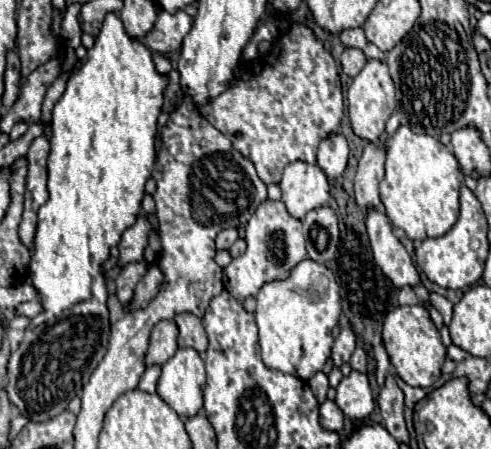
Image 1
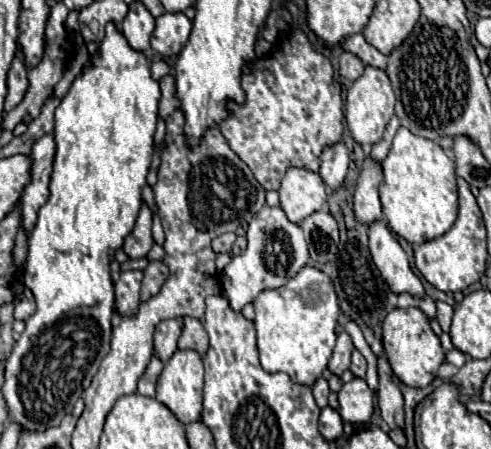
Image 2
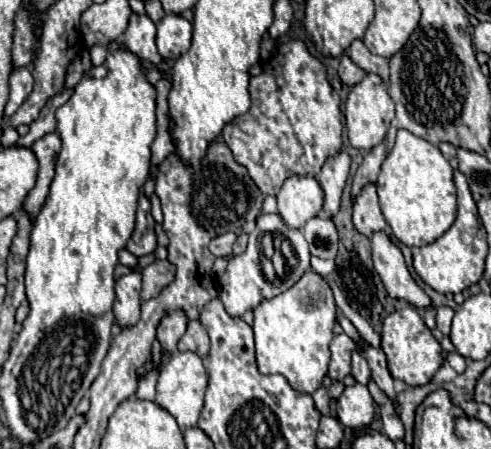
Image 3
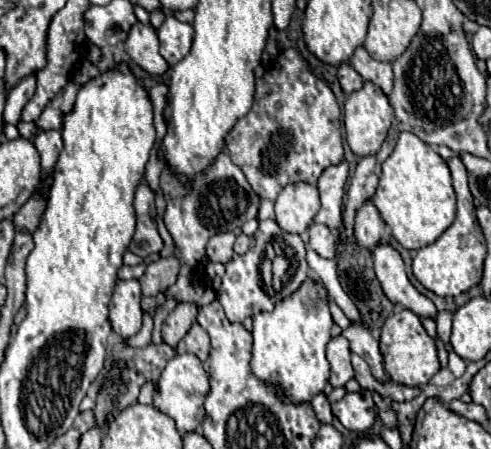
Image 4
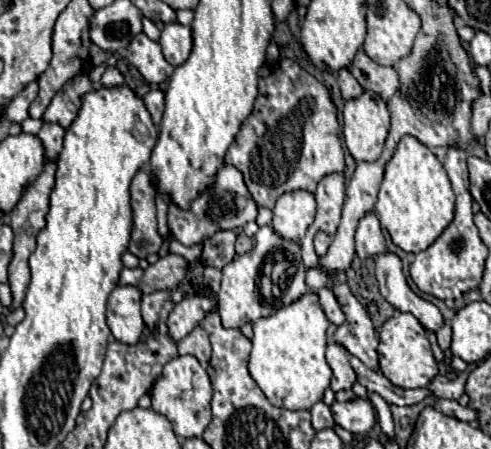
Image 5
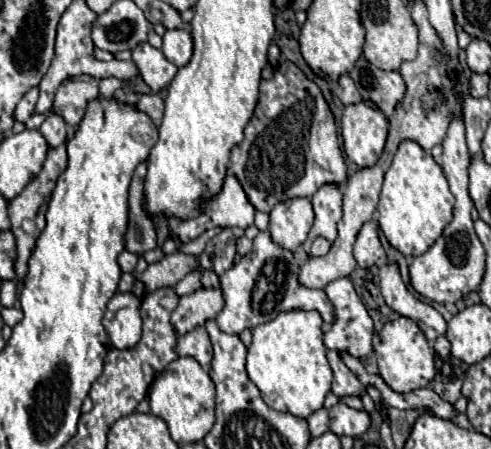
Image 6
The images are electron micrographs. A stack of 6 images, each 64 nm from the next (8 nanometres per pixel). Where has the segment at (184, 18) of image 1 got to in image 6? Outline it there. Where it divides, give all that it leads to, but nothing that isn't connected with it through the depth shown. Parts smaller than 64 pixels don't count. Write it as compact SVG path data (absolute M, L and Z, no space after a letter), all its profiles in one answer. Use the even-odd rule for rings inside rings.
M166 30L162 36L162 52L164 56L176 64L178 68L188 64L192 58L192 36L188 30Z

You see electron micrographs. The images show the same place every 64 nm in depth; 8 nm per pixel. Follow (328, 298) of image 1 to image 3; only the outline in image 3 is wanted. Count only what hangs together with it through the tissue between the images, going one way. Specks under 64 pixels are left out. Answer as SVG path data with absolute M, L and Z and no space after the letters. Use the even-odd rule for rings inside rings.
M306 270L302 278L274 298L264 298L254 308L254 338L256 362L262 374L284 374L292 388L312 394L328 372L332 328L336 324L336 302L328 282Z

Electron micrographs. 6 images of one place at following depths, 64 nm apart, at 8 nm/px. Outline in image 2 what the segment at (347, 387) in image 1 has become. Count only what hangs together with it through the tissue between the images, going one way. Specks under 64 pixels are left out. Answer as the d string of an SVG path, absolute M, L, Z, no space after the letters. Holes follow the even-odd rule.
M352 378L338 392L338 412L344 422L366 424L374 412L374 394L364 378Z

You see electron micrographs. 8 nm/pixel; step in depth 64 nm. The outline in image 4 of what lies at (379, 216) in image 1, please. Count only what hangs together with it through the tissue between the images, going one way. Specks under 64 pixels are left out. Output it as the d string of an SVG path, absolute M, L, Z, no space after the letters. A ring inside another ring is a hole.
M382 242L374 248L374 270L384 288L384 294L392 300L402 304L404 308L416 312L418 316L436 318L436 306L430 298L420 294L406 276L406 268L398 250L390 244Z

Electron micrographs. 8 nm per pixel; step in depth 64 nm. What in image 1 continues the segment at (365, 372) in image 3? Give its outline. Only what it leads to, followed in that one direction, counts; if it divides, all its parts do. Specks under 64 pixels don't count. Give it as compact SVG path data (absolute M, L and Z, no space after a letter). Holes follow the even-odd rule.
M358 346L354 352L352 352L352 358L350 358L350 366L358 372L366 372L366 352L362 346Z

